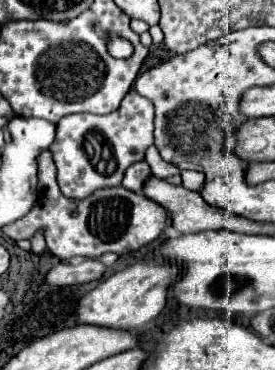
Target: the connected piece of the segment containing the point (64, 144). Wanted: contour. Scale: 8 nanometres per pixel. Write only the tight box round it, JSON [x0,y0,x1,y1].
[48,90,154,198]

